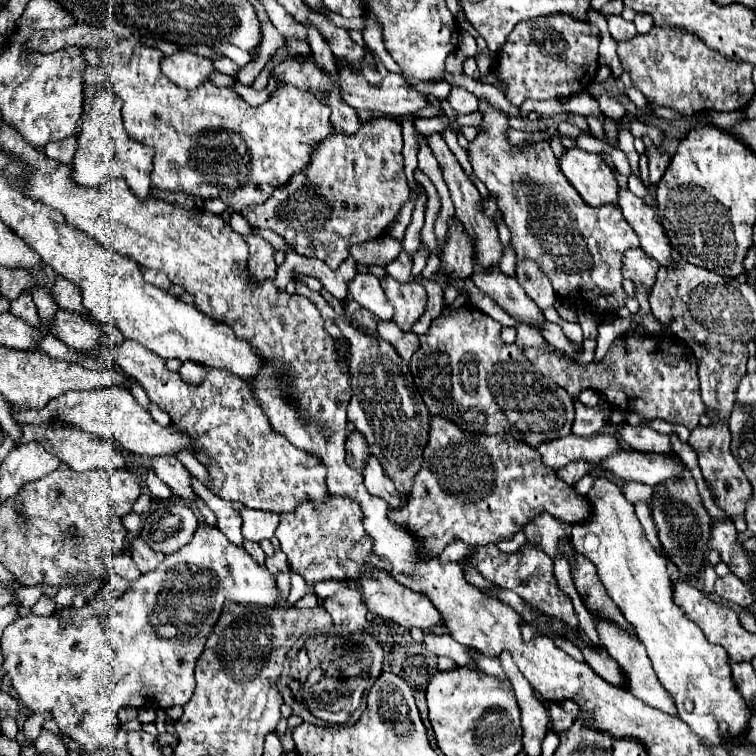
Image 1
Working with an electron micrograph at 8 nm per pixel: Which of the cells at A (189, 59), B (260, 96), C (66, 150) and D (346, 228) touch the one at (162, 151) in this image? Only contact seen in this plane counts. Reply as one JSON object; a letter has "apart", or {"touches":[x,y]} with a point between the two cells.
{"A":{"touches":[177,83]},"B":{"touches":[246,100]},"C":"apart","D":{"touches":[292,174]}}

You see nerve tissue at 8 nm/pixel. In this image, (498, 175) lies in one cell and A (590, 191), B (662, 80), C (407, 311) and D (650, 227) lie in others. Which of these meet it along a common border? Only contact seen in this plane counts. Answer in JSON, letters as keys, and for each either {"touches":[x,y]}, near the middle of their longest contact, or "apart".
{"A":{"touches":[578,191]},"B":"apart","C":"apart","D":{"touches":[629,225]}}

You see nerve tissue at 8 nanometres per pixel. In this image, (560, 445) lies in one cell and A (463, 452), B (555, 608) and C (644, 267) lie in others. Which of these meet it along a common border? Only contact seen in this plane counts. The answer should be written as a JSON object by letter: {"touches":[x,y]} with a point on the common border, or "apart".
{"A":{"touches":[542,460]},"B":"apart","C":"apart"}

